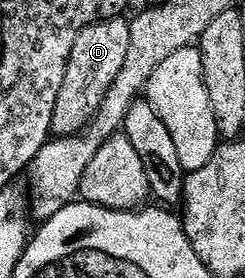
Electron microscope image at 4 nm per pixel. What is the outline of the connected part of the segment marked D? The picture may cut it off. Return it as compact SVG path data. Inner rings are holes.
M125 18L101 20L84 28L79 38L75 38L67 74L63 74L63 87L59 89L59 102L55 102L54 137L78 135L95 118L115 82L115 74L119 74L127 58L127 45L131 43L129 26L130 21Z

